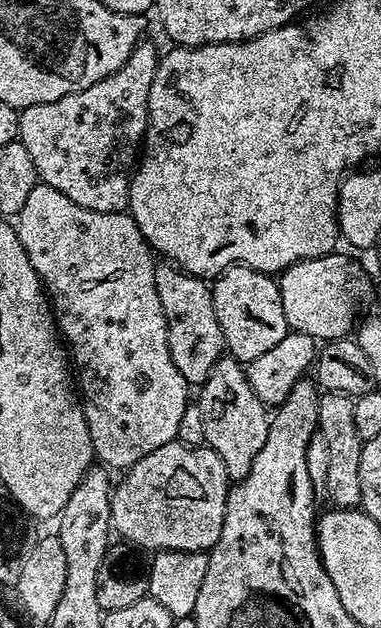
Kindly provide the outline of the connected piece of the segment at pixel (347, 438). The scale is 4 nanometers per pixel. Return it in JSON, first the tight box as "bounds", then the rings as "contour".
{"bounds":[318,392,363,508],"contour":[[[323,392],[319,398],[318,435],[327,447],[327,465],[323,480],[327,483],[327,496],[337,508],[359,508],[361,498],[361,450],[363,439],[355,425],[355,400],[344,392]]]}

